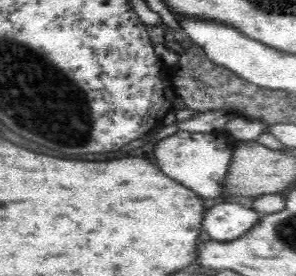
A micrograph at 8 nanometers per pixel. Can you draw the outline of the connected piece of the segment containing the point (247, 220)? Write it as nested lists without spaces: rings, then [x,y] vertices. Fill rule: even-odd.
[[[223,202],[204,213],[202,228],[212,241],[234,241],[260,223],[263,214],[240,203]]]

